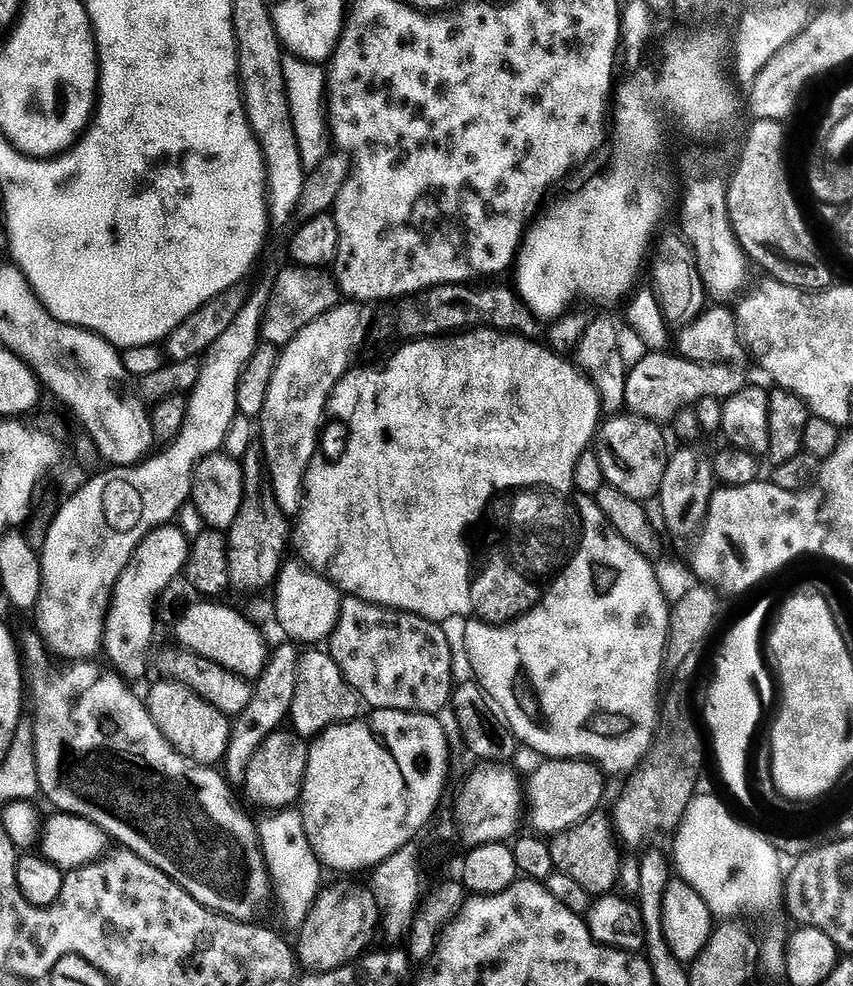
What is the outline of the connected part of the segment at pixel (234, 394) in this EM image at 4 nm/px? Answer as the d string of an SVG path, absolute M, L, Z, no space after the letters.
M269 277L260 281L253 292L251 290L234 322L208 349L203 359L201 376L188 396L186 420L182 430L173 441L163 447L165 449L160 456L148 458L150 480L148 476L144 476L146 472L140 472L140 490L148 490L146 484L156 484L156 527L169 525L177 519L192 497L197 465L205 457L215 455L223 449L226 434L229 433L236 415L239 415L237 400L241 374L262 340L264 314L272 296L273 283L273 279Z

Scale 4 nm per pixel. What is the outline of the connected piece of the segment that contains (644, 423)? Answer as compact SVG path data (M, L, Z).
M612 414L601 423L594 440L596 456L600 459L600 468L609 485L622 494L641 502L659 497L663 475L666 474L670 457L670 448L664 445L664 432L652 420L642 414Z

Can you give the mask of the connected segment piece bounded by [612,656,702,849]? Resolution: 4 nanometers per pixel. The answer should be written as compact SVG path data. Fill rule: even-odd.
M690 656L671 673L670 688L667 687L661 703L656 744L644 764L627 777L628 782L614 808L613 829L624 846L645 849L654 838L675 833L691 809L702 766L702 744L689 720L688 706L690 682L697 668L697 659Z

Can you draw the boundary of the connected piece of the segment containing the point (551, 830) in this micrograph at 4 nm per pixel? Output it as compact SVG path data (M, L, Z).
M553 760L543 761L544 765L526 780L526 820L532 823L531 831L541 838L551 838L567 828L573 828L601 807L604 800L605 775L590 760Z

